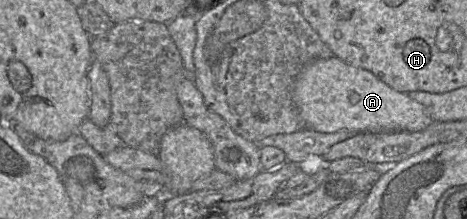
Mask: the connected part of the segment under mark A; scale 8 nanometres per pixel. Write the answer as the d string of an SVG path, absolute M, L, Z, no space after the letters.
M336 56L308 63L294 84L293 100L306 124L318 132L349 129L359 132L425 129L433 120L425 107L380 80L372 72L347 64Z

